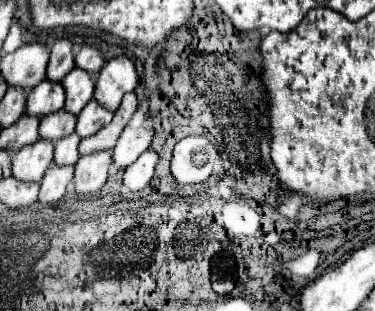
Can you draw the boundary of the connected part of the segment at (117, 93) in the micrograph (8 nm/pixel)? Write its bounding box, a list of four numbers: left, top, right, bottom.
[94,56,138,112]

